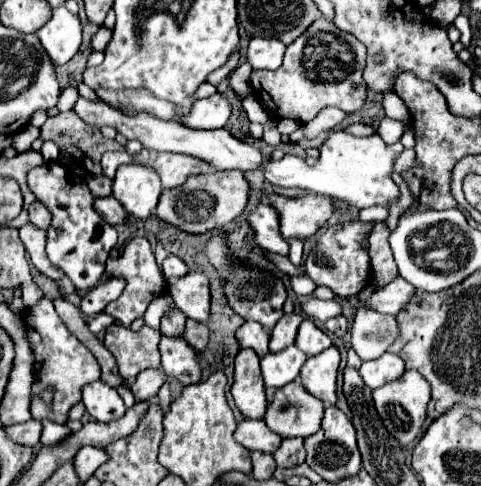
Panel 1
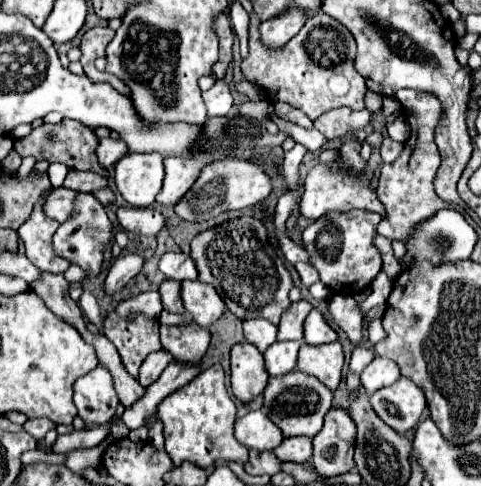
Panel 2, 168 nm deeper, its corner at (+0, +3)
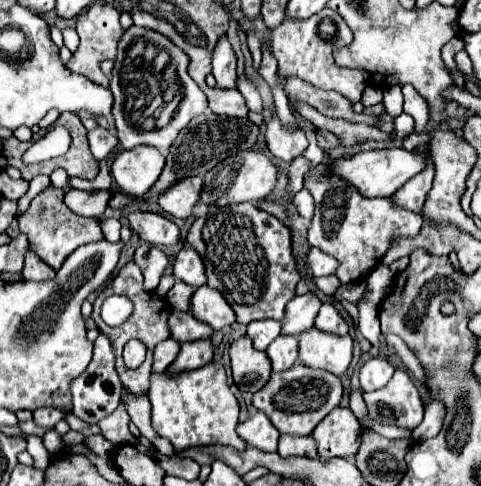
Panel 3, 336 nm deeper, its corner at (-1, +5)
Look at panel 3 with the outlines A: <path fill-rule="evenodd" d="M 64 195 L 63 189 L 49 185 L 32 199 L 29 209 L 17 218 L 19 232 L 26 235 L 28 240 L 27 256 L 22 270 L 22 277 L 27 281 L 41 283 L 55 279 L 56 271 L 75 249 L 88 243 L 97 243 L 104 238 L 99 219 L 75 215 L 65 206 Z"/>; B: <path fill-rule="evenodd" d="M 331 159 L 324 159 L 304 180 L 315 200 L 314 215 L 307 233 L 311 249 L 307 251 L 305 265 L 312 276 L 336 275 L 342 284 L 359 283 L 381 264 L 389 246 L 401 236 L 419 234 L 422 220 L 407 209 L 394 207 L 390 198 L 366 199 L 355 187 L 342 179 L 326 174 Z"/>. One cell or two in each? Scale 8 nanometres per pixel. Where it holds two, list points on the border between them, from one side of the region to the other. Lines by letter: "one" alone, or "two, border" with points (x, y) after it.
A: two, border (28, 248), (42, 260), (55, 272)
B: two, border (312, 246), (326, 252), (335, 260), (337, 265), (334, 273)

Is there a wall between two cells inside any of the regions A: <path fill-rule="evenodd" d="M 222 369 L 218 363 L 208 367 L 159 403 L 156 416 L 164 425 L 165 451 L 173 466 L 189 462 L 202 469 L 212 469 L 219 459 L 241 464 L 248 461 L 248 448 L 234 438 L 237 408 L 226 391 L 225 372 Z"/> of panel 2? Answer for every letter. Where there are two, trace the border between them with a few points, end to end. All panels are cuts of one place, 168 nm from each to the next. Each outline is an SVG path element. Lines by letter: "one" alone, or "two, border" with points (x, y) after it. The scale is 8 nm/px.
A: one

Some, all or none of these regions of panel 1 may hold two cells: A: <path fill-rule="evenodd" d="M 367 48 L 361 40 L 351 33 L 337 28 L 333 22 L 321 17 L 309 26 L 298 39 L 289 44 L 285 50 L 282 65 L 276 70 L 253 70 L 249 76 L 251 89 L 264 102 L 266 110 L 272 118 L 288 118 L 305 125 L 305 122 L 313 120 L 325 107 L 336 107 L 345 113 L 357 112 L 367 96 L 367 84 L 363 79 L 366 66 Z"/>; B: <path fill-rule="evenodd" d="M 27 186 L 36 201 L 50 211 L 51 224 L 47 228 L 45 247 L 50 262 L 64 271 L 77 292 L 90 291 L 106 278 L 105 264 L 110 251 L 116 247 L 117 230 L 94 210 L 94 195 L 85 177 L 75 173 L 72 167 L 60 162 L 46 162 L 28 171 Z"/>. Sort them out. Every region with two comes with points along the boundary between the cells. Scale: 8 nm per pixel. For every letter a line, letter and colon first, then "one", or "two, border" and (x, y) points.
A: one
B: one

